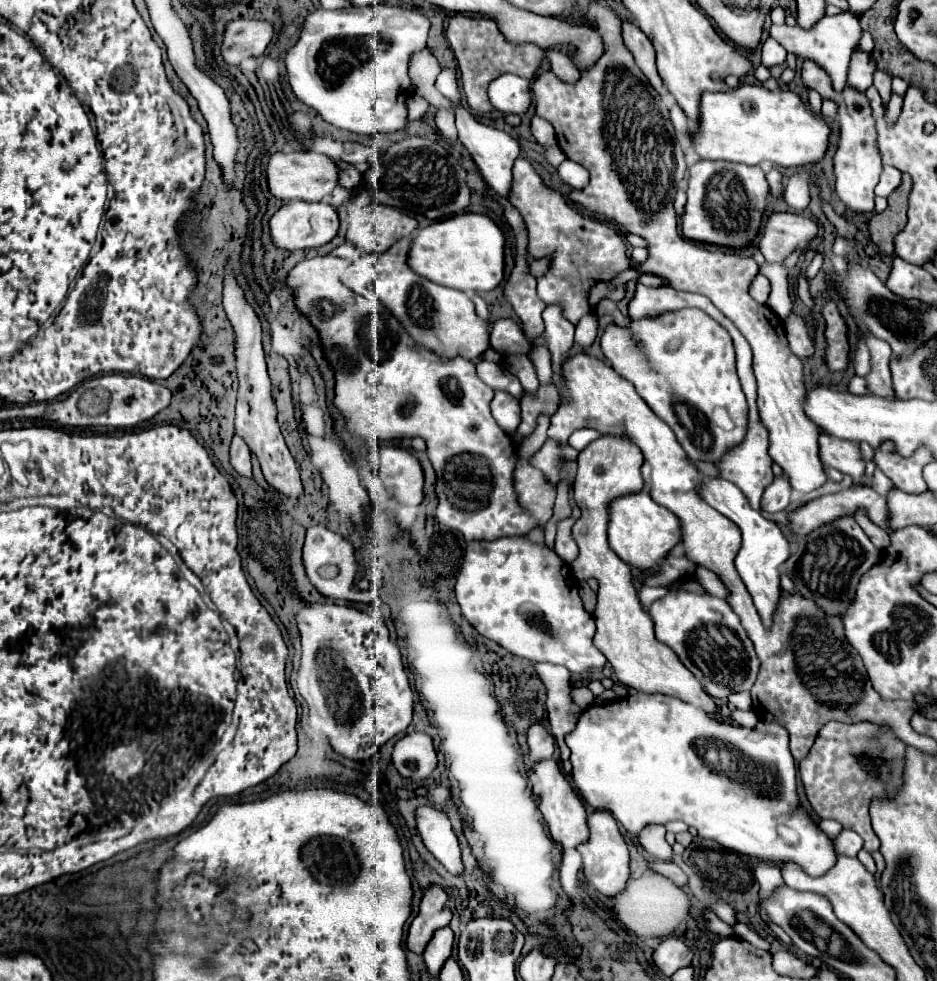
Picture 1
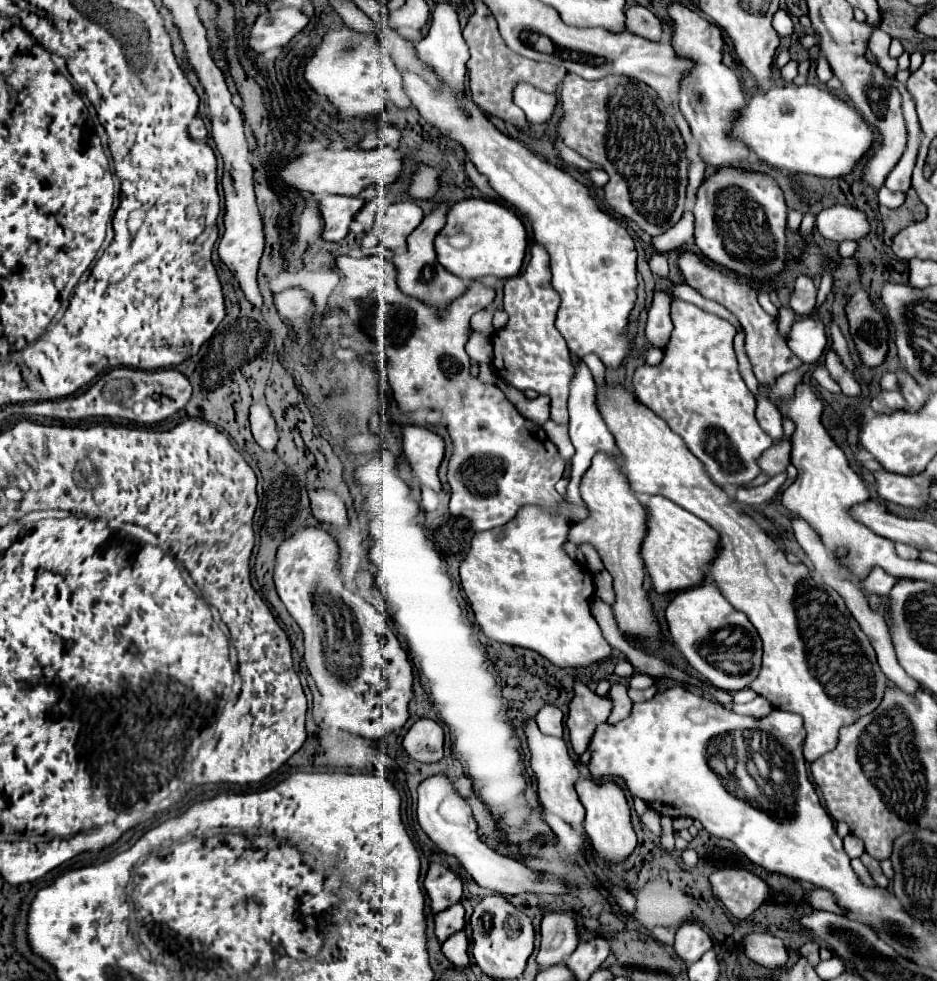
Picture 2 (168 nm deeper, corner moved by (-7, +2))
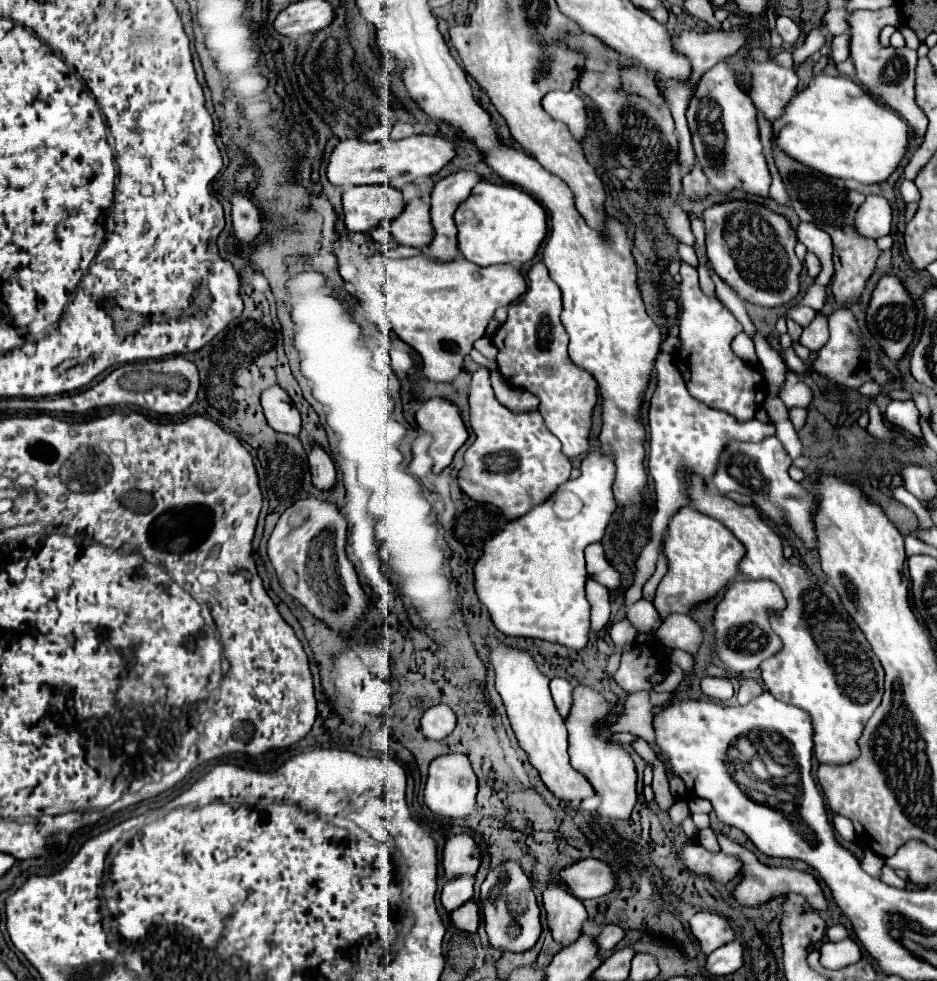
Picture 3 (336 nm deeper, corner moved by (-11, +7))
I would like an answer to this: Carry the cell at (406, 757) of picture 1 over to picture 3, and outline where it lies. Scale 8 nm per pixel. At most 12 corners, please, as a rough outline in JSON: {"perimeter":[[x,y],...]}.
{"perimeter":[[433,706],[421,718],[429,740],[443,740],[455,728],[449,706]]}

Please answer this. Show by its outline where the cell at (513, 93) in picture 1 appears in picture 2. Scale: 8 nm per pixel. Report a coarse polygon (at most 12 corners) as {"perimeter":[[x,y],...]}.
{"perimeter":[[519,83],[513,101],[527,119],[547,123],[557,105],[555,95]]}

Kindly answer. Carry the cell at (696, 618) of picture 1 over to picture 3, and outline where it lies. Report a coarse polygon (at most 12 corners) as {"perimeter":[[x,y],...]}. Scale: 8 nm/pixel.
{"perimeter":[[733,580],[713,610],[713,650],[733,674],[779,650],[769,580]]}

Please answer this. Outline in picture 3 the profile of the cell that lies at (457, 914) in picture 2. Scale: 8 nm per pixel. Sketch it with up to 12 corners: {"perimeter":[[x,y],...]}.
{"perimeter":[[471,876],[449,880],[441,892],[443,908],[453,912],[473,898]]}

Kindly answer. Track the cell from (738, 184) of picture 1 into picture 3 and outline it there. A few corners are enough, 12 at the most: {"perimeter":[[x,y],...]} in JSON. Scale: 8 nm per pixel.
{"perimeter":[[751,200],[703,212],[713,270],[759,306],[789,304],[787,216]]}

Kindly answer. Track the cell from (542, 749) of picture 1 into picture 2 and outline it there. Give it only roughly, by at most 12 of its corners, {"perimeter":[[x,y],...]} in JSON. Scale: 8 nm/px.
{"perimeter":[[545,705],[537,713],[541,733],[563,737],[563,711]]}

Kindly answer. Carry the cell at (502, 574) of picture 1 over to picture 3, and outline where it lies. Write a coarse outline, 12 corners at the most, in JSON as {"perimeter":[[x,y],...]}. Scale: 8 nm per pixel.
{"perimeter":[[579,478],[487,540],[475,594],[505,636],[589,644],[585,546],[617,502]]}

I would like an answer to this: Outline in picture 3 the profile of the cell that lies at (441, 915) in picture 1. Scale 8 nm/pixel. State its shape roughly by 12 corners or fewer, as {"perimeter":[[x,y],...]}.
{"perimeter":[[469,834],[443,848],[443,878],[475,876],[479,846]]}

